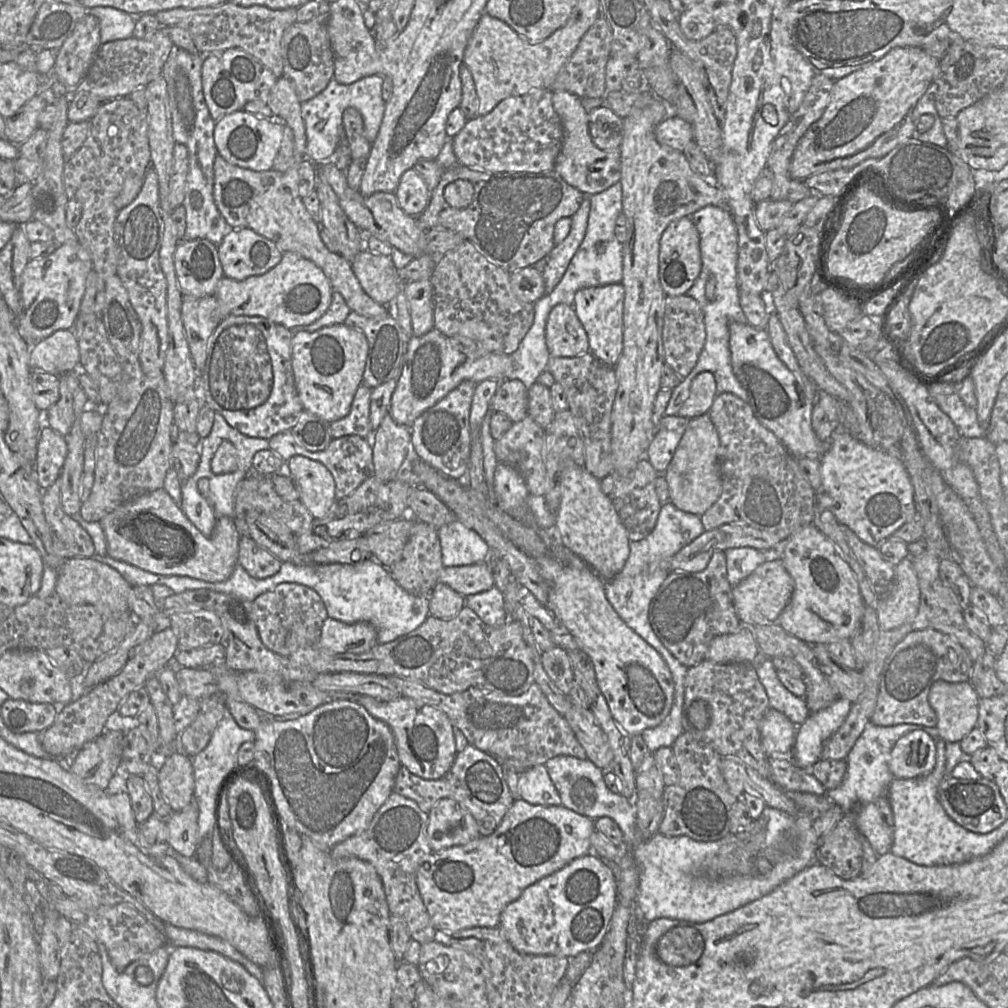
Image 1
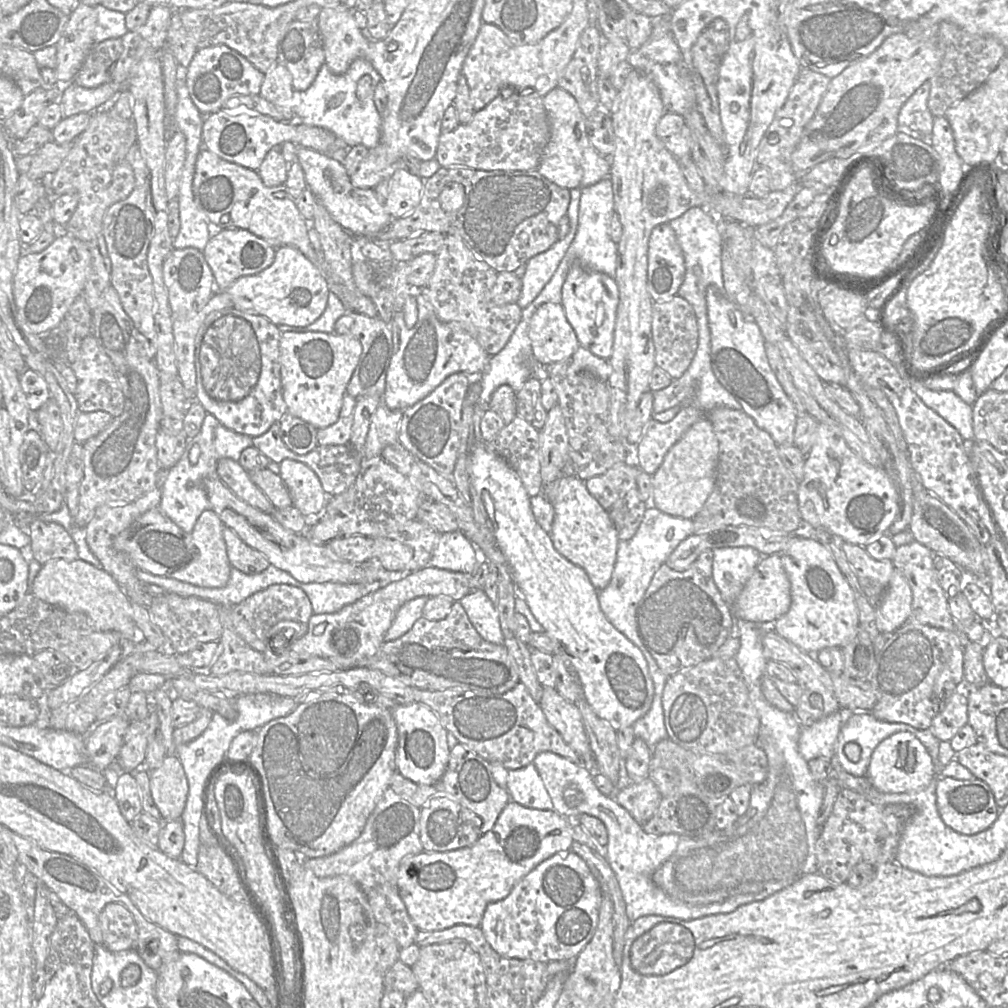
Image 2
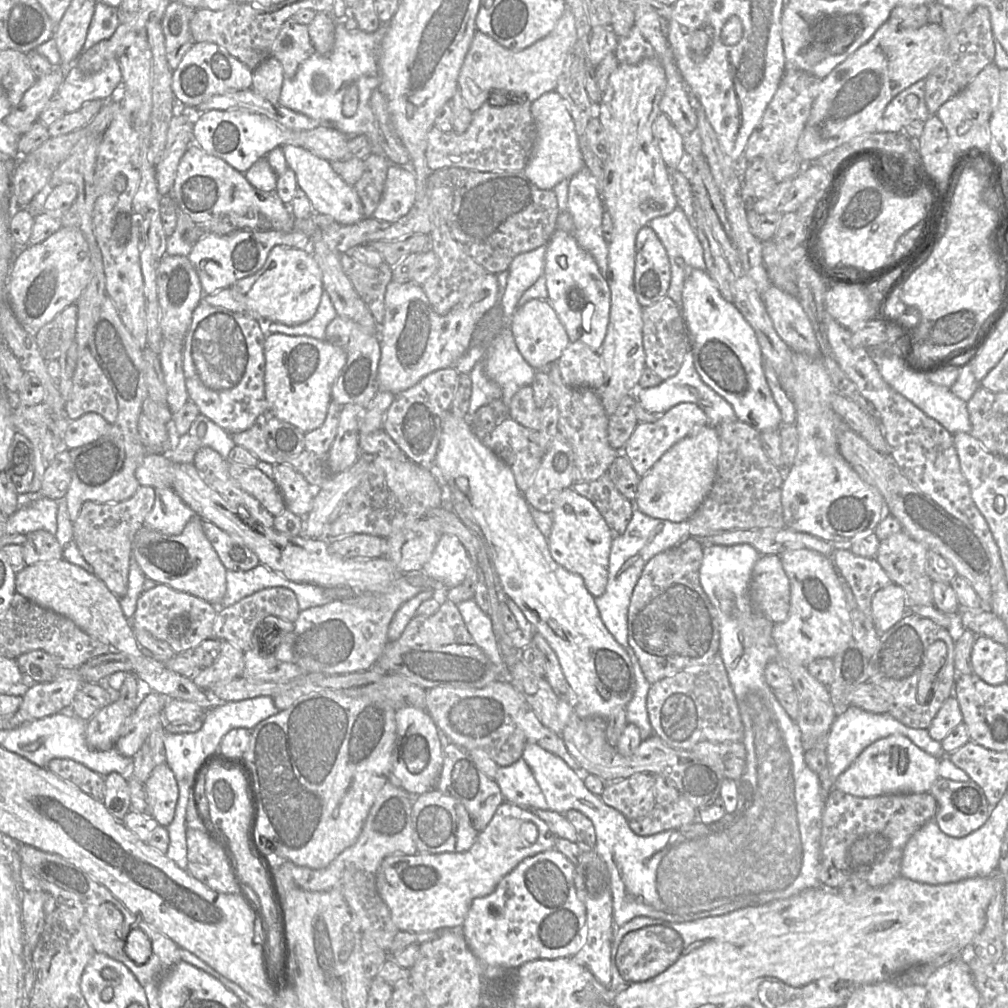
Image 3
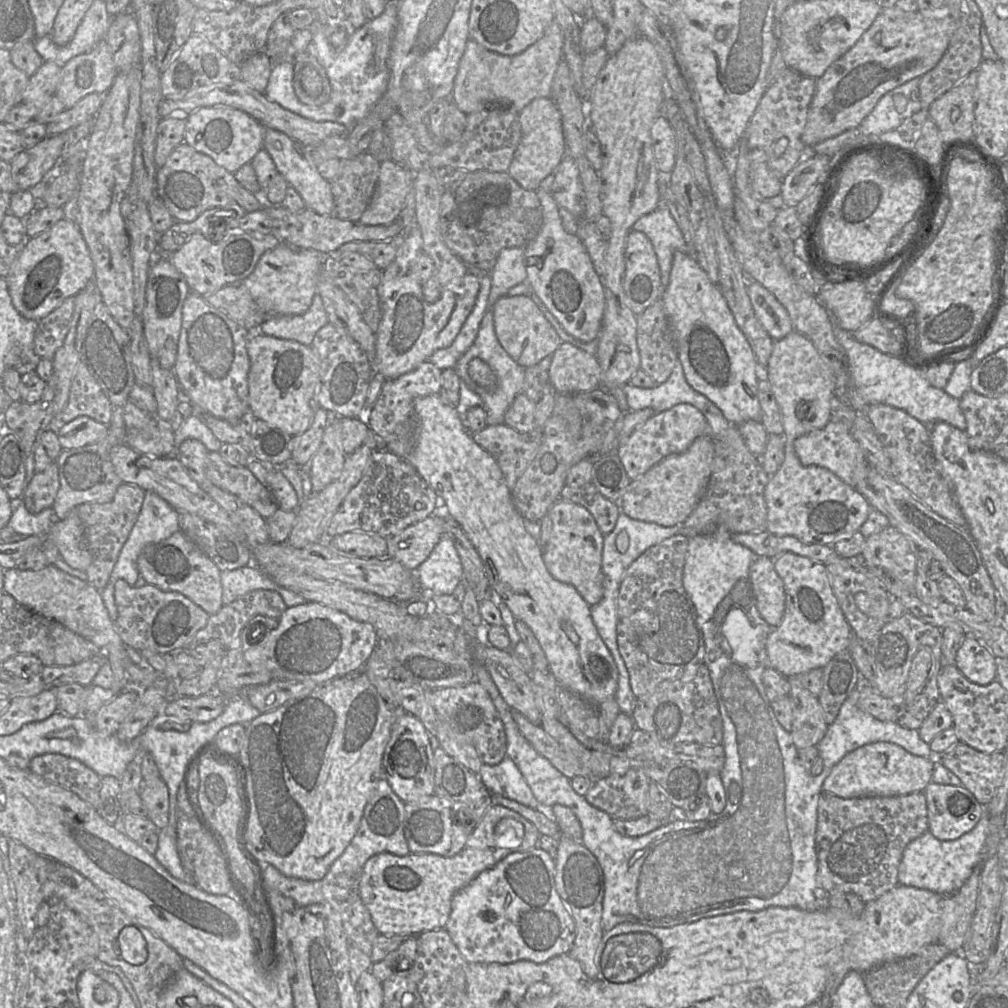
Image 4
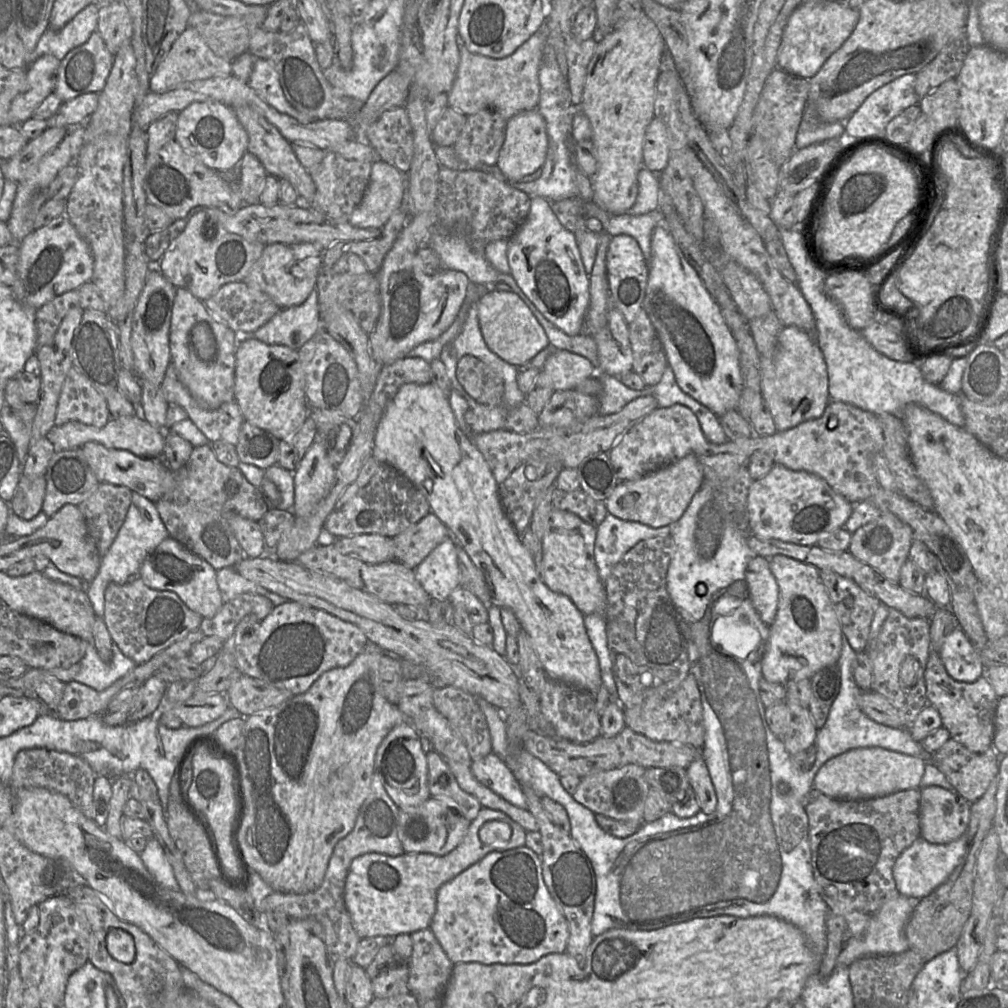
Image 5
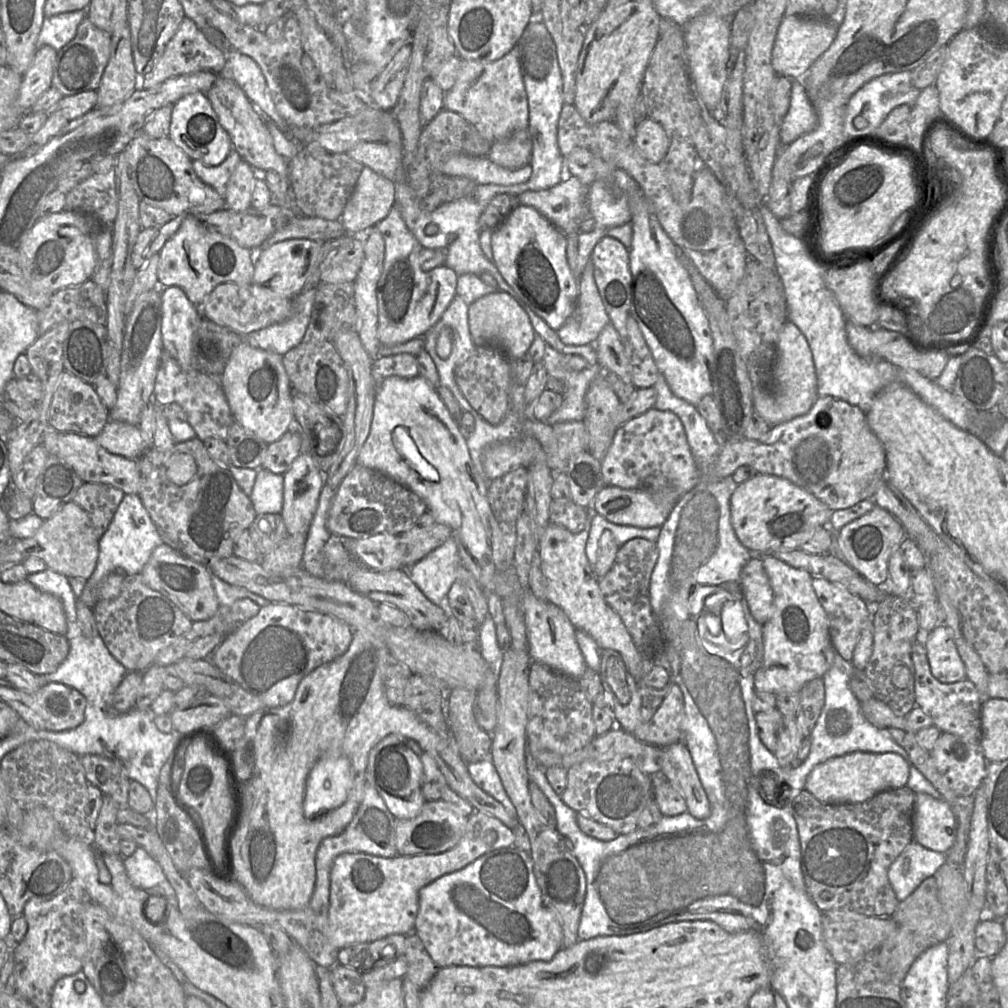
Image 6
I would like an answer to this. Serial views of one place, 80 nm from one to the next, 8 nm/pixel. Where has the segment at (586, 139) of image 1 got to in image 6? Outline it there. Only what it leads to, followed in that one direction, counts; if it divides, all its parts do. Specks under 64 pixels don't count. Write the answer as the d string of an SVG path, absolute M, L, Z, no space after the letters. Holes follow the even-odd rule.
M527 129L517 130L506 139L493 143L488 159L501 167L516 170L530 164L532 147L532 137Z

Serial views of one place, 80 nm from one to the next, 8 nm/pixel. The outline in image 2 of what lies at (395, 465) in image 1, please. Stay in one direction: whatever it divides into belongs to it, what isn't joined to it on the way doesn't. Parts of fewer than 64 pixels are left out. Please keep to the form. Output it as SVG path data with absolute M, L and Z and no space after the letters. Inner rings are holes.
M382 403L374 412L364 448L367 460L381 459L383 449L398 441L402 411L391 410Z

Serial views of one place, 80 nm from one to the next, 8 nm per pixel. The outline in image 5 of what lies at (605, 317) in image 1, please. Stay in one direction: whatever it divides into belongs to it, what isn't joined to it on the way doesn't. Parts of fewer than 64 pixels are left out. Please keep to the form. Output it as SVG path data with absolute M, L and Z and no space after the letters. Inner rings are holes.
M532 198L529 214L507 240L510 275L534 306L568 335L579 335L590 302L589 274L586 272L574 232L566 230L552 209L550 200Z

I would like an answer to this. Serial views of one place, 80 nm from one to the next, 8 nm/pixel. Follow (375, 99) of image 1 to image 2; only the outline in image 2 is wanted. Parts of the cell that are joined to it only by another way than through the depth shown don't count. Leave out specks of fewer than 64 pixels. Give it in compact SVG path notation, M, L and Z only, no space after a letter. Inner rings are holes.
M363 57L353 60L348 70L340 75L332 73L325 63L307 90L294 91L295 119L303 124L321 127L332 132L347 147L362 144L370 150L378 145L381 136L382 115L378 112L373 100L374 90L380 82L379 73ZM364 76L370 77L370 87L368 94L362 99L357 96L356 91L358 82Z

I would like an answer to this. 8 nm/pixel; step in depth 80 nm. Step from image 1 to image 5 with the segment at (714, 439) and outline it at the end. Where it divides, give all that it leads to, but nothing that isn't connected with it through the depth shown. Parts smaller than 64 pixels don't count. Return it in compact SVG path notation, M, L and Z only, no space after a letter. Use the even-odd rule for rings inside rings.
M695 454L685 457L633 481L619 483L604 501L608 514L621 520L638 522L652 528L674 525L684 514L693 496L701 488L704 475Z

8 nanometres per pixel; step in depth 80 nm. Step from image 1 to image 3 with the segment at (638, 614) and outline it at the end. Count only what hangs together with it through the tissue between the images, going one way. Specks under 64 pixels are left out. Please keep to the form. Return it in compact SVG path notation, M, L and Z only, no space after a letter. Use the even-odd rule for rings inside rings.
M635 510L629 524L627 525L625 532L612 540L609 555L608 582L604 593L598 598L596 598L595 602L601 620L604 623L605 627L615 638L615 640L619 642L622 646L627 644L628 607L630 604L631 596L644 567L655 555L675 547L680 542L688 538L688 533L688 521L676 523L661 519L655 519Z

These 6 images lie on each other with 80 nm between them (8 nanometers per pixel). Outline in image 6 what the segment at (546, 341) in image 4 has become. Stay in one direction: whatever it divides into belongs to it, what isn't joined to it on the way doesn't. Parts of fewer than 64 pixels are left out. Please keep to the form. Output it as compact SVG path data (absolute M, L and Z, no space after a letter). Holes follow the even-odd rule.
M503 291L487 294L470 305L469 326L476 345L495 347L509 361L527 355L537 336L524 308L511 295Z

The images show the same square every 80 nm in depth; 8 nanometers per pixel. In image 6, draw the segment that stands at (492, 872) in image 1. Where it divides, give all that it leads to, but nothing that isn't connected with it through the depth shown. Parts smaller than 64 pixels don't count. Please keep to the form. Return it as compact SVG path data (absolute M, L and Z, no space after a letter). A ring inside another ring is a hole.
M474 811L465 833L449 851L435 855L396 855L383 858L365 853L343 853L330 872L327 939L341 949L357 943L371 943L392 934L414 933L419 911L419 892L436 879L461 870L480 856L513 847L513 830L499 819Z

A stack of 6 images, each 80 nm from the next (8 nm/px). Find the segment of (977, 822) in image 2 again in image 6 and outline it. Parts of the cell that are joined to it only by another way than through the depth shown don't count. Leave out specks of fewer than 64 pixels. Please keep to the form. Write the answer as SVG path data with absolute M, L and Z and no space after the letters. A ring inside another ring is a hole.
M916 794L912 826L913 841L929 850L947 853L956 841L957 818L941 798Z

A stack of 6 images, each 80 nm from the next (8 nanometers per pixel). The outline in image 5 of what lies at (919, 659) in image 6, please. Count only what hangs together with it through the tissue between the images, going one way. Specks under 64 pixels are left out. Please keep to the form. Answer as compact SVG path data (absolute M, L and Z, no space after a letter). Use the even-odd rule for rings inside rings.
M931 642L930 655L924 669L924 681L928 703L939 712L942 727L949 731L952 739L976 753L984 753L993 749L993 737L995 731L994 719L999 697L985 676L982 676L975 682L961 682L954 680L947 673L940 660L940 651L932 650Z

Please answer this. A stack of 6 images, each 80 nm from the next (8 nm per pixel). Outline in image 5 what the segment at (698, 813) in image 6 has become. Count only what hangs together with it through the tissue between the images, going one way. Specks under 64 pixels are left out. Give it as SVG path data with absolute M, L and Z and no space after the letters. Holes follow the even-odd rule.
M701 757L691 762L687 767L687 774L700 812L713 813L717 807L717 796L708 769Z

